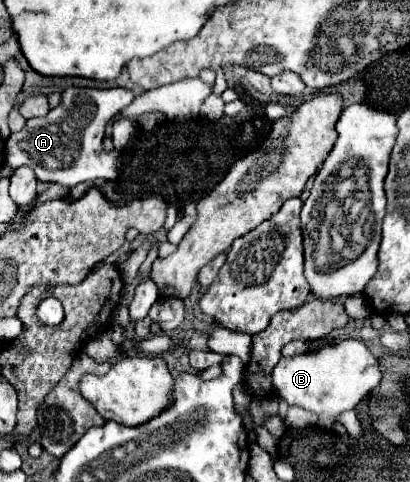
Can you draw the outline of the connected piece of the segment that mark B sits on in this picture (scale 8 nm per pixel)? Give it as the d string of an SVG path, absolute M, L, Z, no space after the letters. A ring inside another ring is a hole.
M344 340L336 346L324 346L308 354L282 358L272 374L272 390L290 406L300 406L318 416L318 426L332 430L336 418L352 410L380 382L378 360L362 340Z

